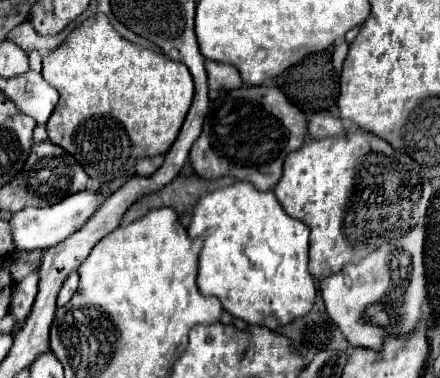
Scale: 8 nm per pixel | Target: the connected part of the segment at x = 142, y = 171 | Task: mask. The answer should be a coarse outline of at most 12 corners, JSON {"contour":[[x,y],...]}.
{"contour":[[156,157],[136,163],[136,175],[148,177],[156,171]]}

